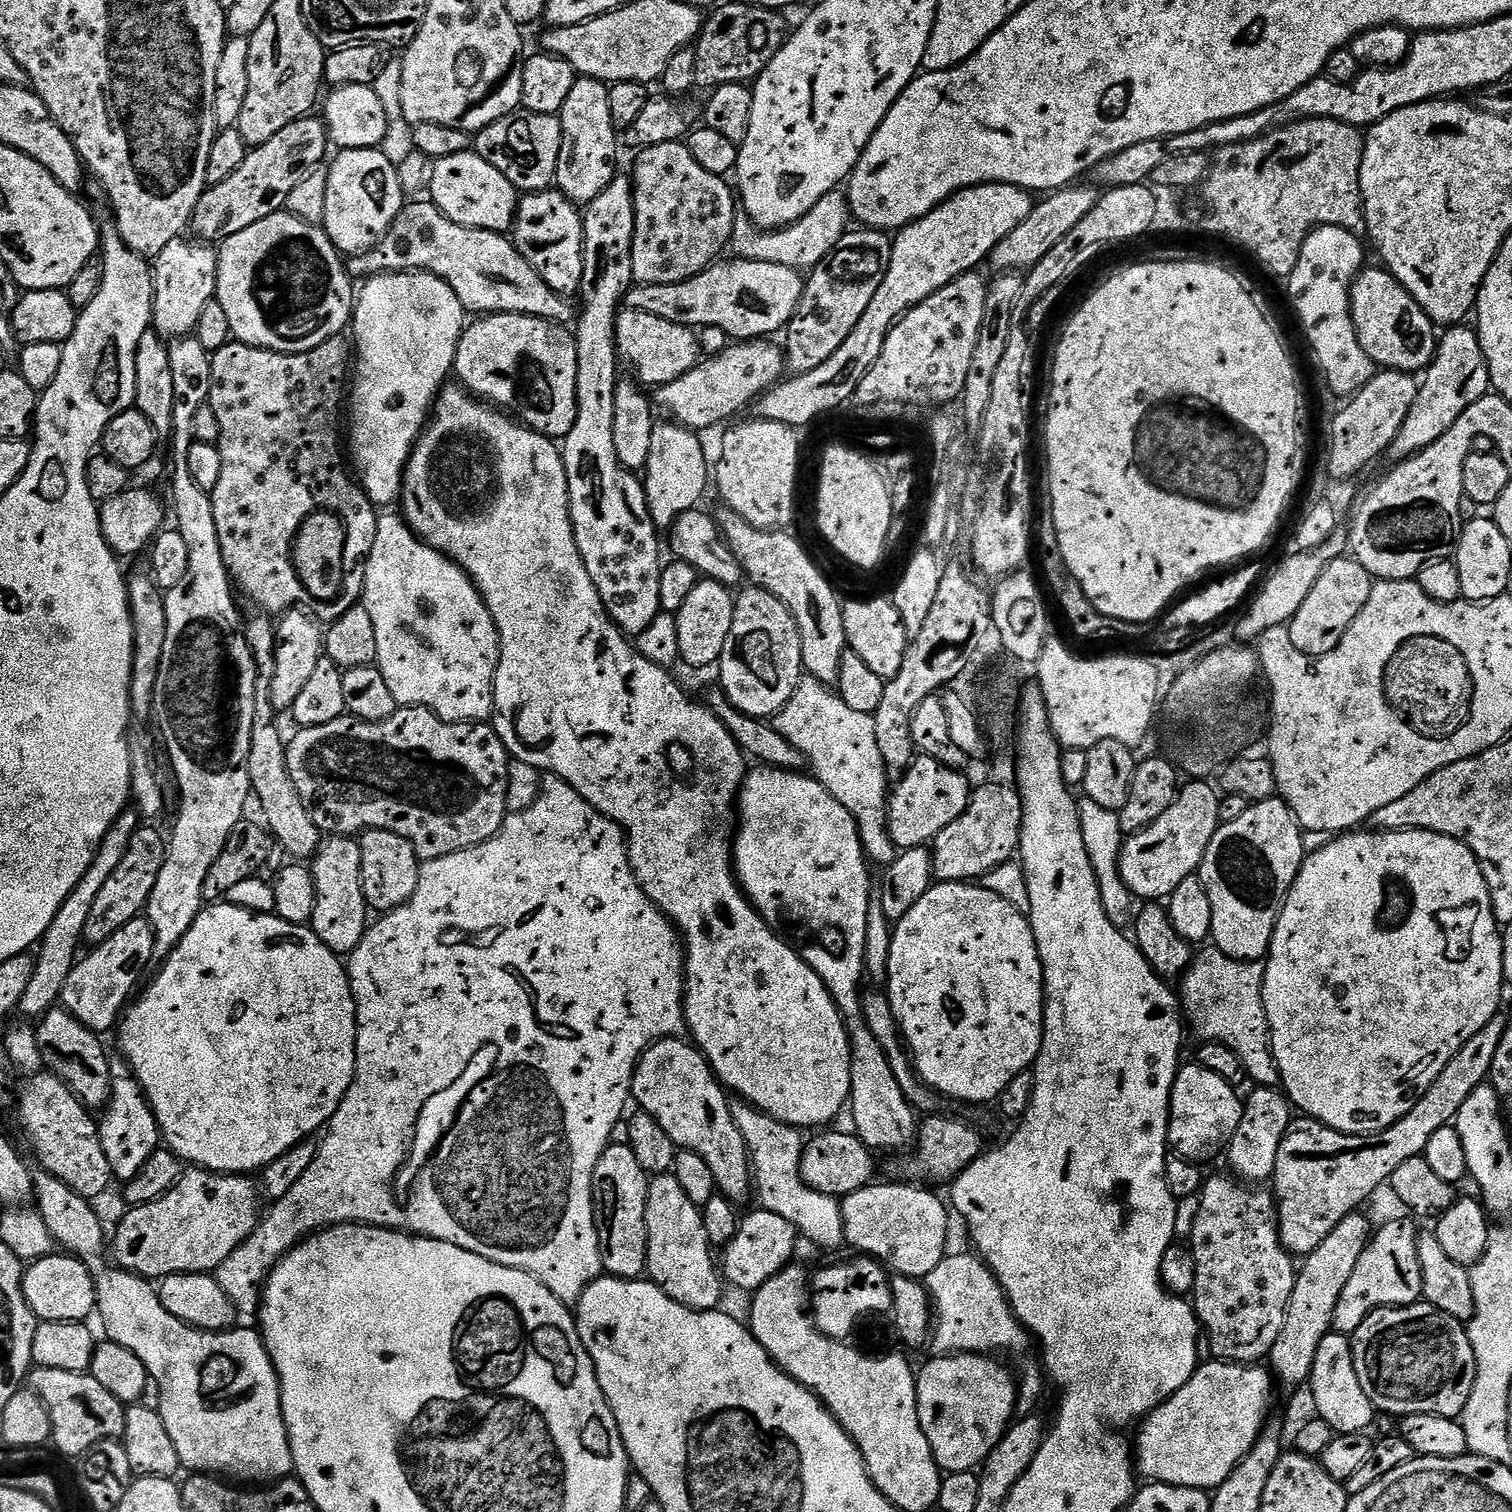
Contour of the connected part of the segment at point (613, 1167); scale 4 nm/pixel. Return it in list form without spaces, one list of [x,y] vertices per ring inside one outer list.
[[[609,1143],[608,1149],[602,1154],[602,1158],[598,1162],[598,1166],[594,1170],[594,1178],[592,1179],[592,1205],[596,1211],[596,1229],[598,1230],[598,1238],[600,1239],[600,1263],[603,1271],[610,1276],[616,1276],[620,1280],[639,1280],[645,1275],[648,1266],[648,1235],[646,1234],[646,1198],[648,1197],[648,1181],[649,1173],[642,1170],[642,1166],[638,1166],[638,1158],[634,1158],[634,1150],[629,1144],[626,1146],[618,1146]]]

